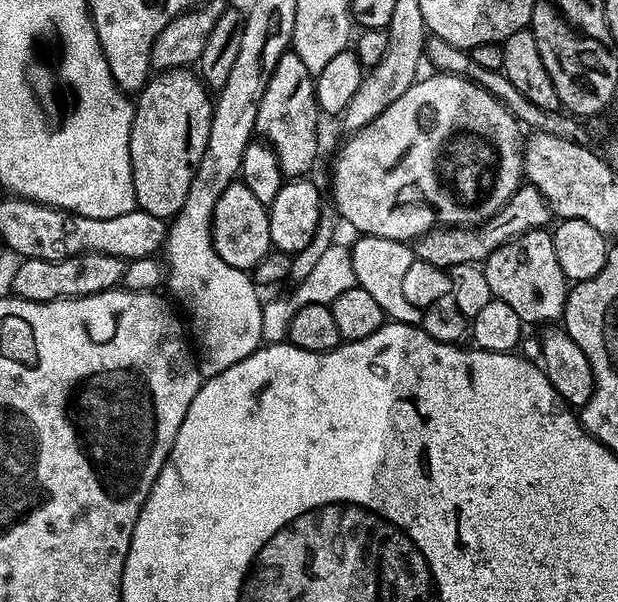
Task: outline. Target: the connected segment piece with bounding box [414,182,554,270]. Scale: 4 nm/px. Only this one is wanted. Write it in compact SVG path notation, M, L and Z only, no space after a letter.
M524 182L513 196L508 197L502 208L494 212L483 224L431 228L424 235L416 237L414 252L419 259L445 270L463 264L479 265L487 260L490 254L494 254L498 246L510 242L515 236L521 236L535 228L547 229L548 219L553 219L553 216L552 209L548 207L548 199L533 184Z

